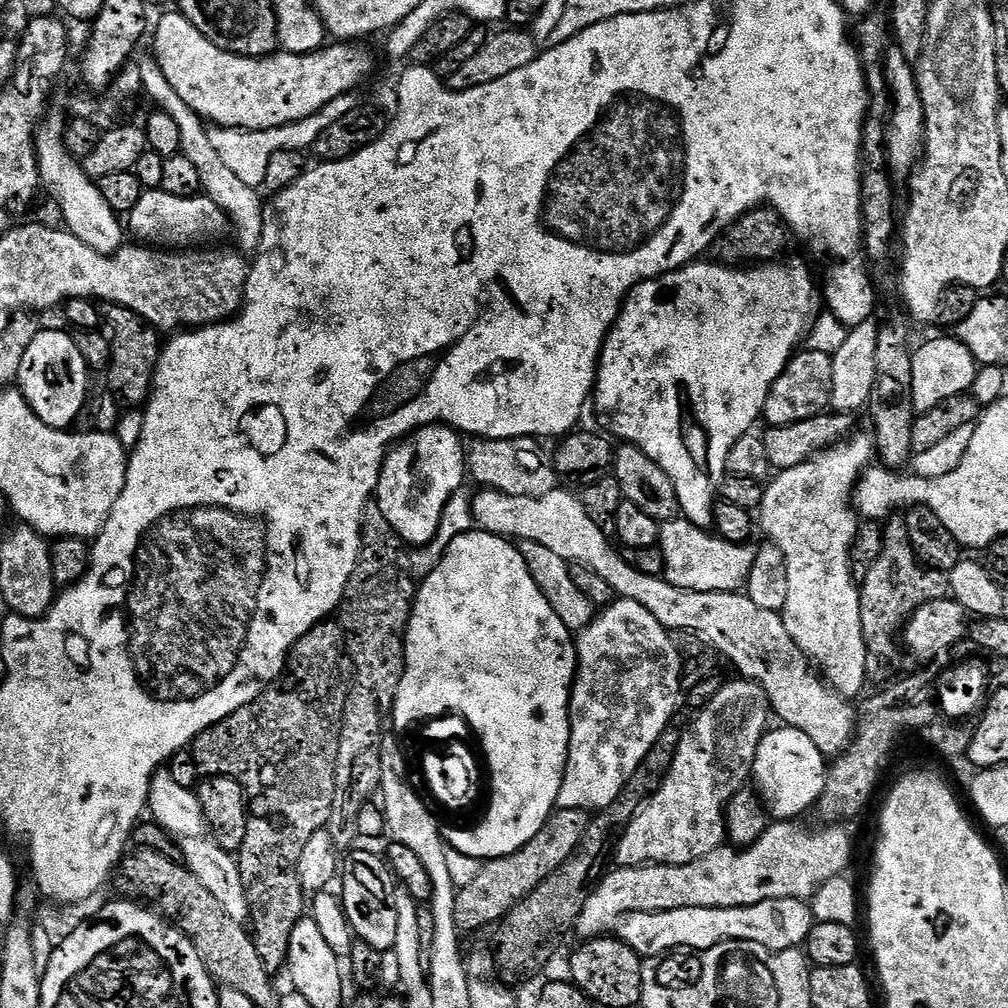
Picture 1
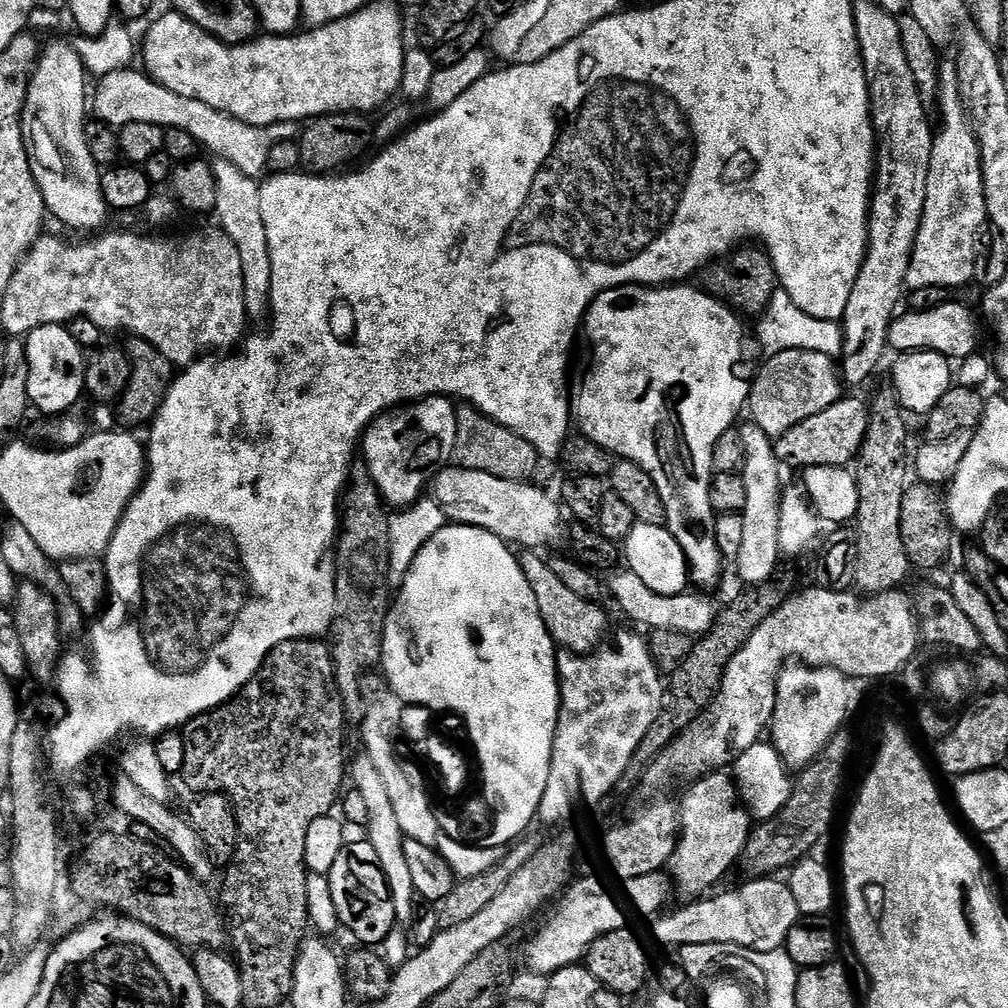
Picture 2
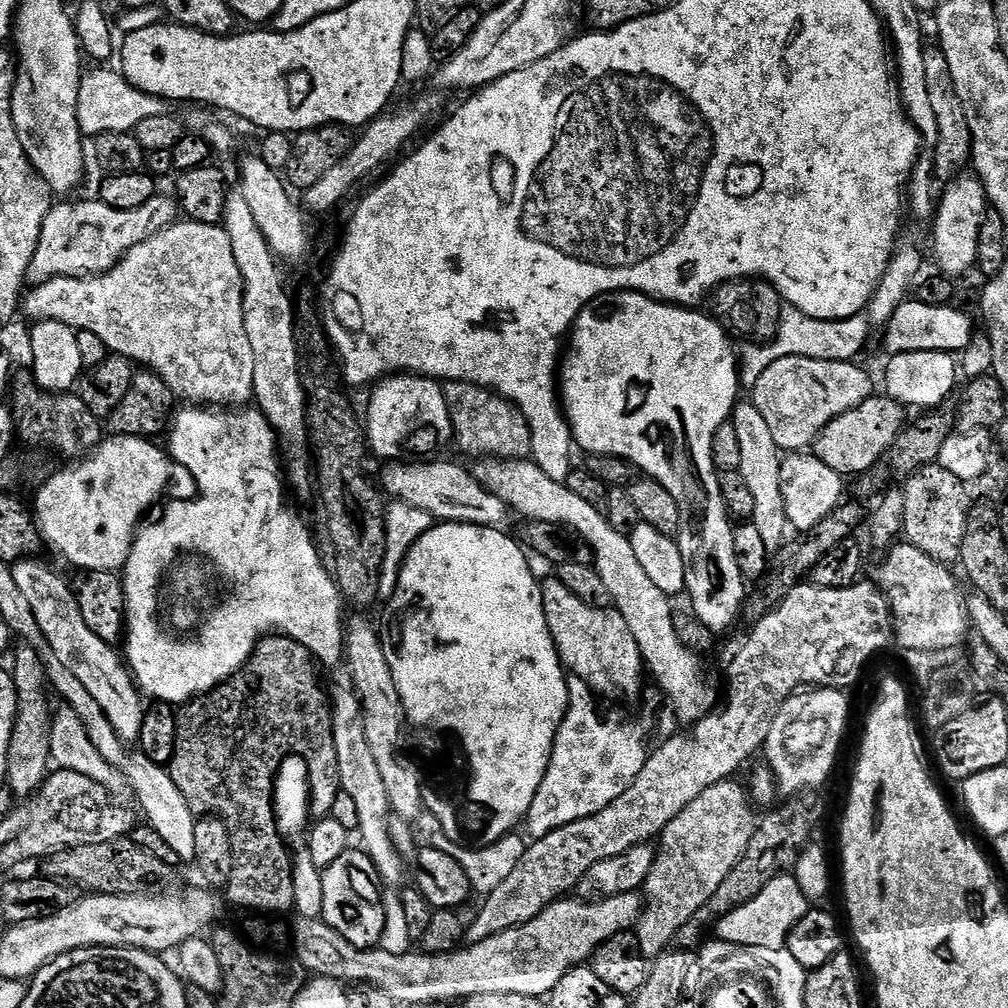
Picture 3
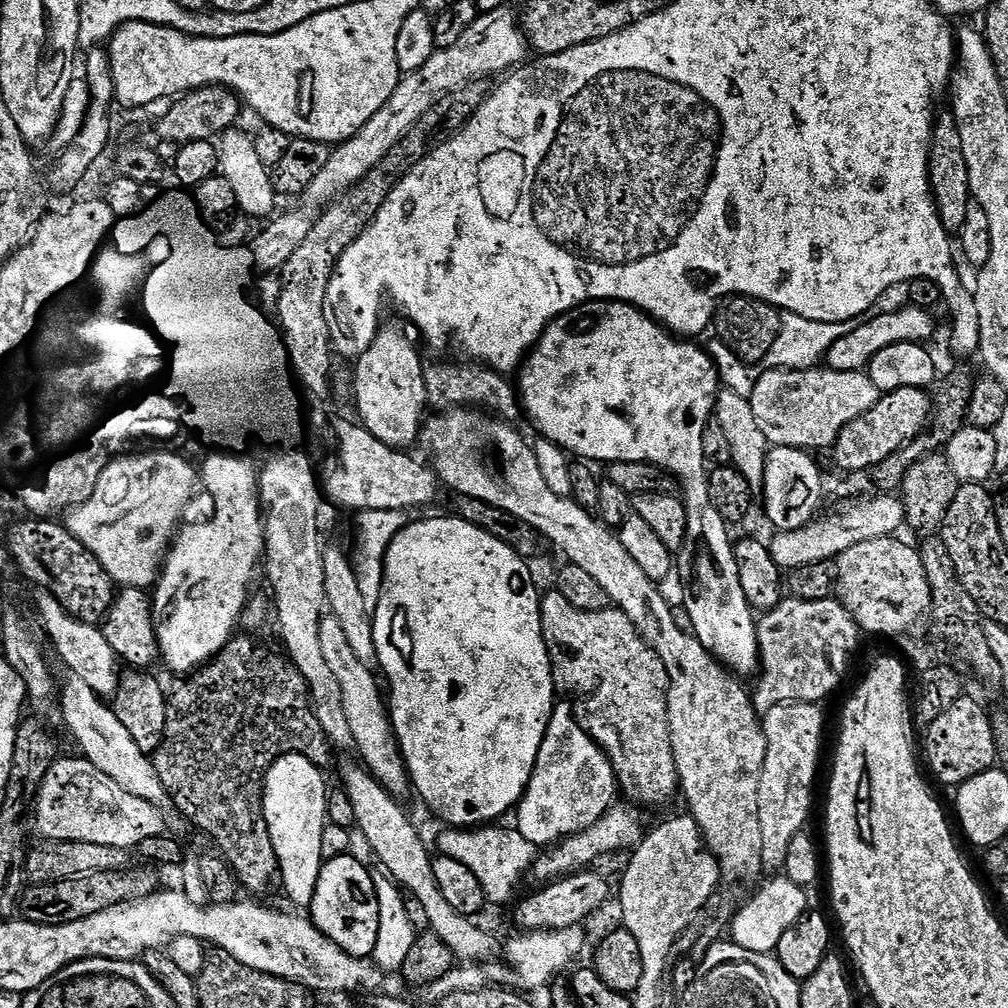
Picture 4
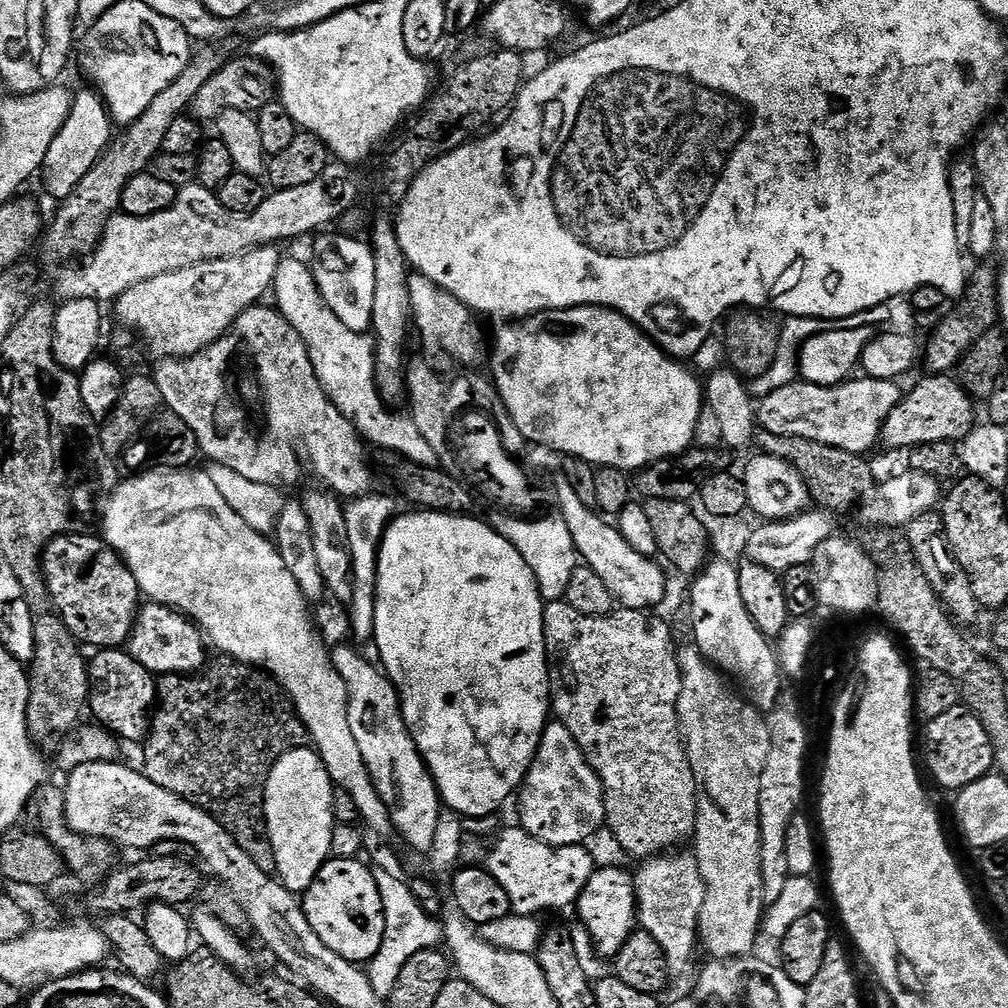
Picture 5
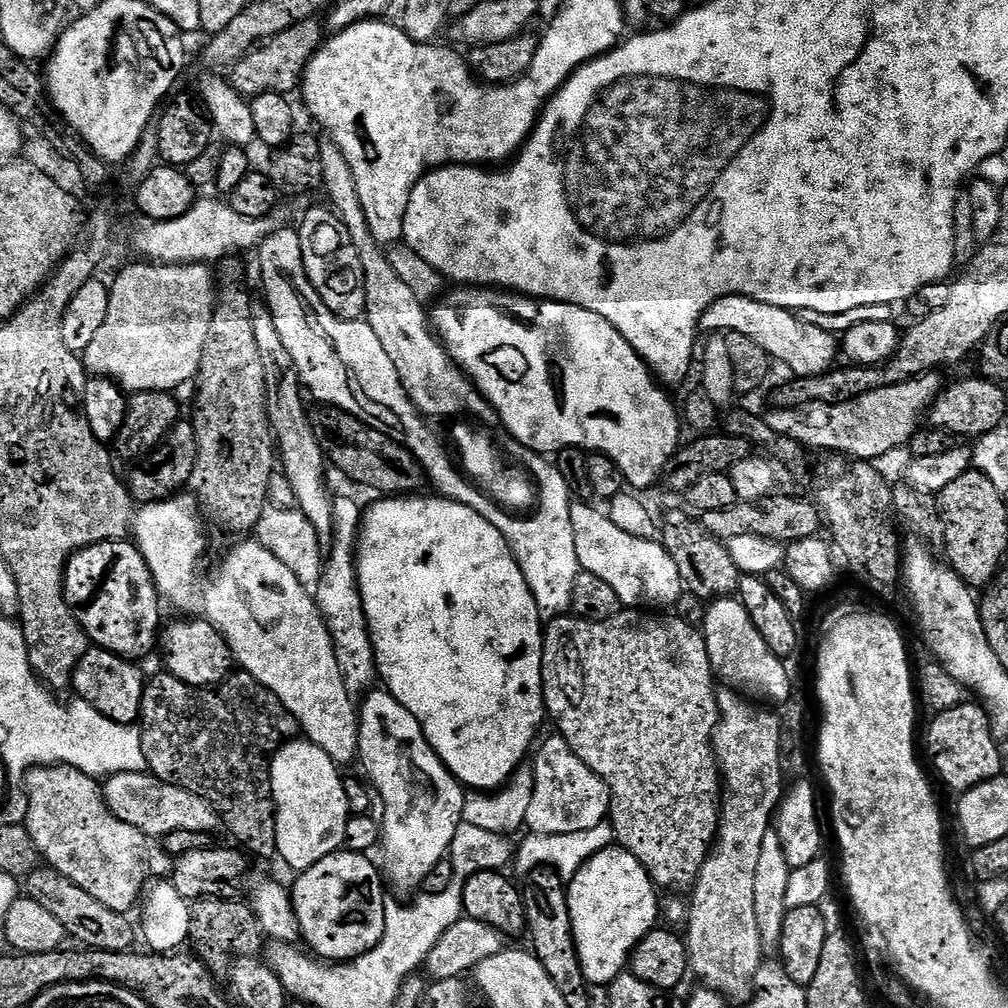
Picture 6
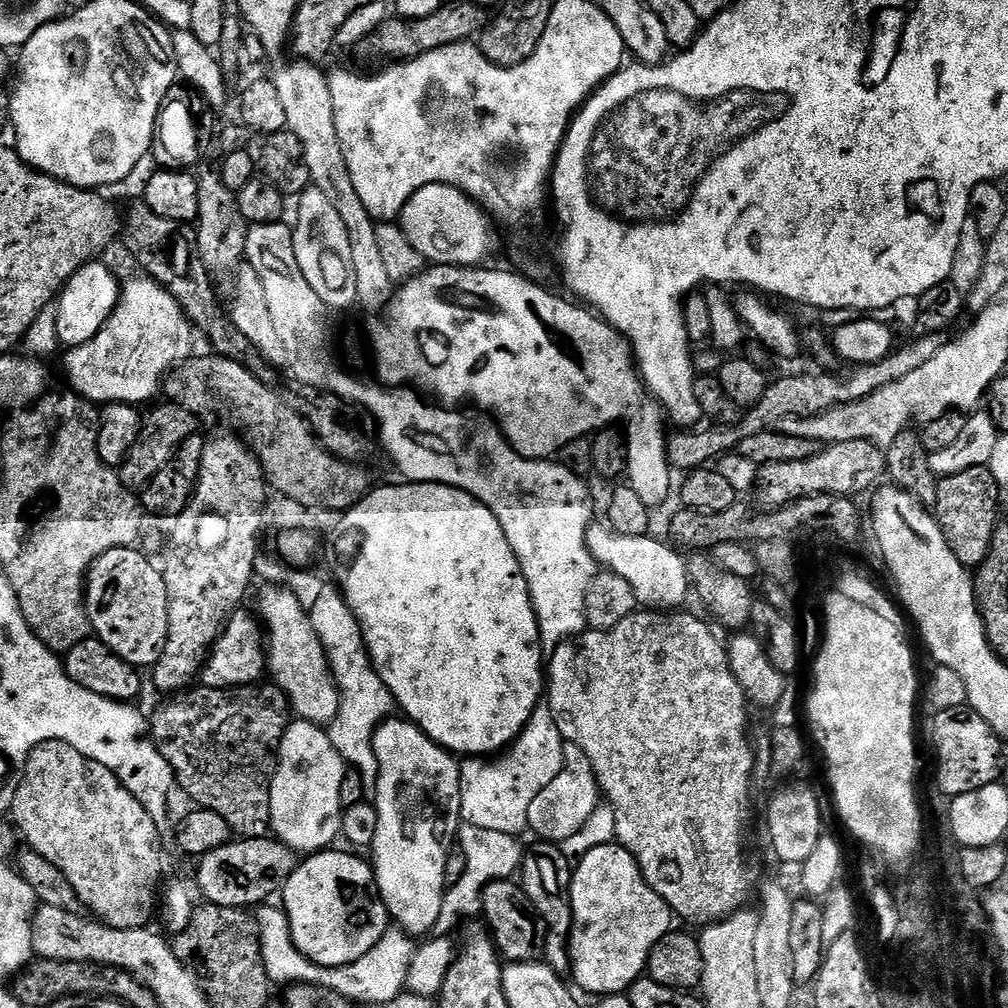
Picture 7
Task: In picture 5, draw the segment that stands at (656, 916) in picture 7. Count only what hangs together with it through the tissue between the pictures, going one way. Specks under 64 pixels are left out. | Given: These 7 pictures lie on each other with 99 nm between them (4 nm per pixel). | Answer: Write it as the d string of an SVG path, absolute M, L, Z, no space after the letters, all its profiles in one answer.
M600 866L582 890L578 901L580 920L600 956L616 957L618 950L622 950L632 933L637 931L637 902L633 877L631 871L628 873L620 868Z

